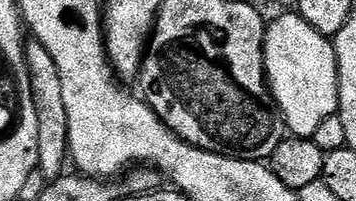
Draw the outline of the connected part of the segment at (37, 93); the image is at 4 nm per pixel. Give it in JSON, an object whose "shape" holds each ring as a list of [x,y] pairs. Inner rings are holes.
{"shape":[[[31,38],[25,44],[28,80],[31,81],[32,97],[31,105],[36,109],[36,149],[38,150],[38,170],[47,181],[53,181],[63,174],[68,167],[70,153],[70,138],[68,137],[68,109],[64,109],[64,92],[60,86],[60,73],[56,70],[56,61],[52,61],[52,53],[40,45],[40,41]]]}

